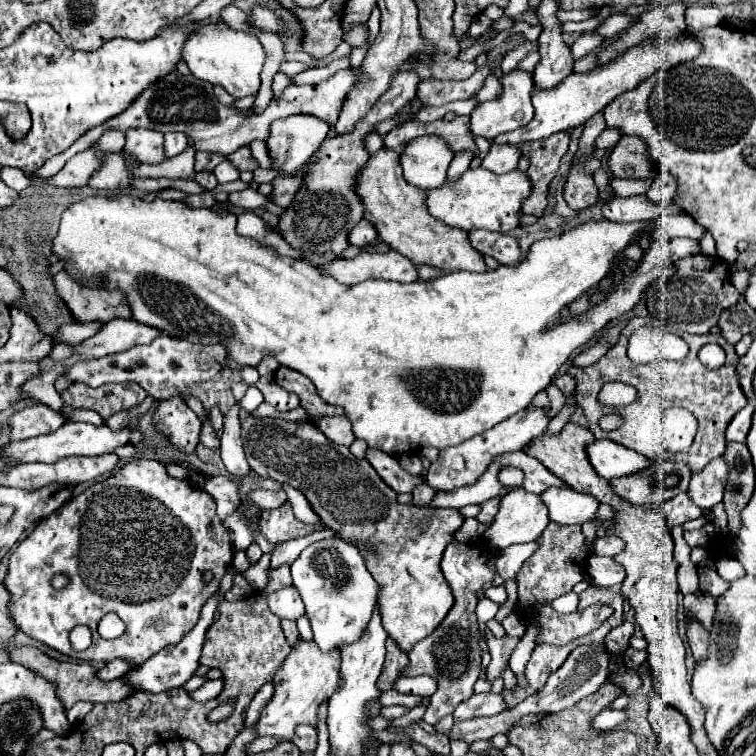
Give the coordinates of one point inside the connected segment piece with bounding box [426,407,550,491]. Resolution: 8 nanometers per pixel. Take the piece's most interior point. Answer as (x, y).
(457, 466)

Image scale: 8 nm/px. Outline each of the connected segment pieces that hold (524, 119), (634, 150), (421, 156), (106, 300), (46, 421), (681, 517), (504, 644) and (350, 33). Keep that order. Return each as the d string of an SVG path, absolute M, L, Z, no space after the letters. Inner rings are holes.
M512 69L508 75L502 77L504 81L504 93L500 99L496 101L486 101L482 105L478 105L472 113L470 119L470 129L474 135L482 135L488 141L492 141L496 135L500 133L508 133L514 129L520 129L524 125L530 123L530 119L534 117L534 107L530 101L530 93L532 93L532 73L524 73L522 69Z
M622 137L608 153L608 169L620 179L652 179L654 169L646 157L646 145L638 137Z
M424 135L408 141L400 153L400 167L404 179L420 189L434 189L446 181L446 171L454 153L444 139Z
M60 271L54 277L54 285L56 293L68 305L68 311L72 313L76 323L92 323L92 321L108 323L110 319L116 317L132 319L130 305L122 291L108 291L102 287L96 289L82 287L64 271Z
M30 405L16 411L8 419L10 441L22 441L44 433L52 433L60 425L64 425L64 419L54 409L48 409L46 405Z
M680 493L680 495L676 495L674 499L662 503L662 511L664 511L664 515L666 515L666 521L668 521L668 527L670 527L670 529L682 527L686 521L698 519L698 517L704 513L698 505L694 505L694 503L686 497L686 493Z
M488 635L488 647L490 647L490 655L492 655L492 661L486 669L486 677L492 681L492 679L500 679L504 669L508 667L508 659L514 651L514 647L518 645L520 637L502 637L502 639L496 639L492 635Z
M354 25L354 27L350 27L350 29L344 33L344 37L352 37L352 39L346 39L352 49L366 45L368 35L370 35L370 33L368 33L368 27L366 27L366 25Z

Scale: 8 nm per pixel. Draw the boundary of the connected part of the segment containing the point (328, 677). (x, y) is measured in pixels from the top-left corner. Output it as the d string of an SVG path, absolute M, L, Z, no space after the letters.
M300 641L292 653L286 657L284 665L274 677L274 695L272 701L262 709L260 721L254 725L260 737L276 737L278 741L290 741L296 725L308 723L316 725L318 705L328 701L328 697L338 687L338 669L340 669L340 653L338 651L320 651L314 641Z

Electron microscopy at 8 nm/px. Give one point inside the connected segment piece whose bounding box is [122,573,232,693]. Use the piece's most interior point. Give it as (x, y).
(172, 666)

